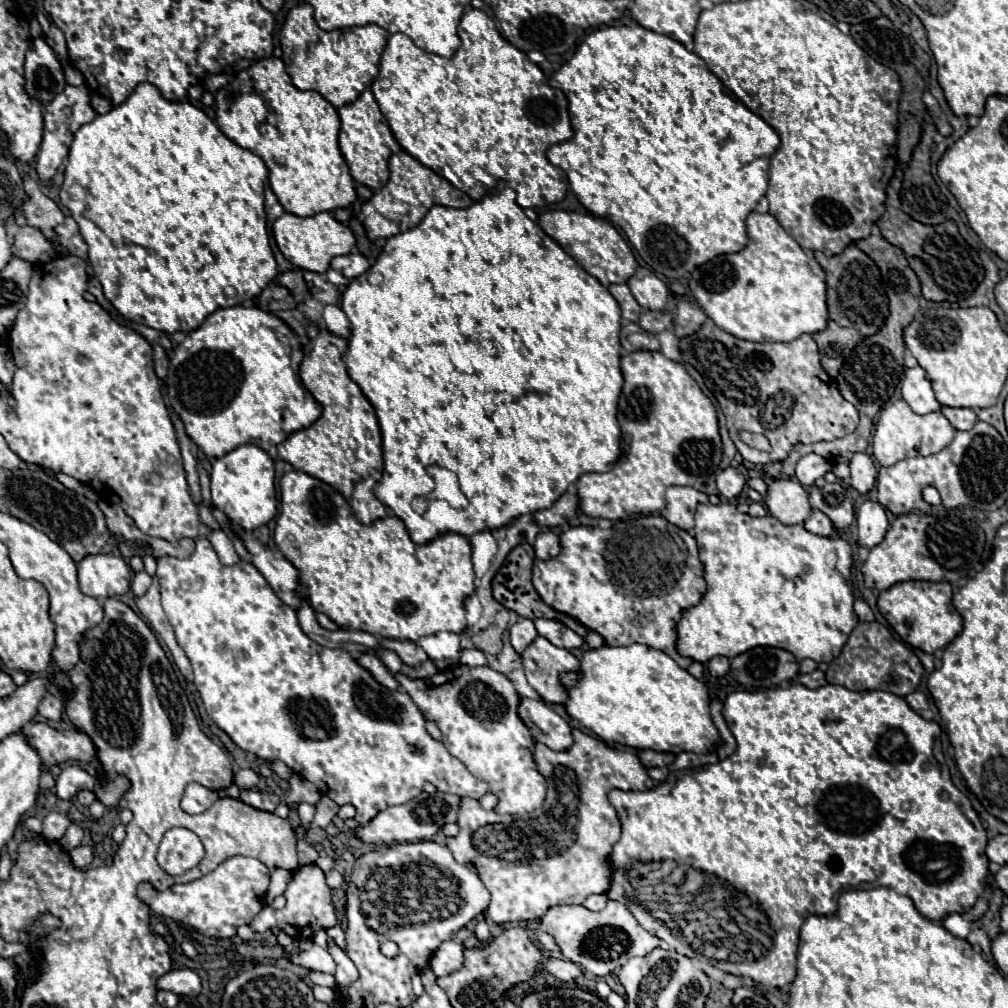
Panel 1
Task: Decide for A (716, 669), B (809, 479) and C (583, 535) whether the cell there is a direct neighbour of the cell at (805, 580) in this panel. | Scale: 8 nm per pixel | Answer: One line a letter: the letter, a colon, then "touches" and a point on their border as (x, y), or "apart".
A: touches (716, 656)
B: apart
C: touches (693, 605)

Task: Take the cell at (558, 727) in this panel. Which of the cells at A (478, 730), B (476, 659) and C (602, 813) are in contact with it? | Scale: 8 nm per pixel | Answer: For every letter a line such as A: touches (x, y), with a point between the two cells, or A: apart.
A: touches (524, 722)
B: apart
C: touches (555, 749)

